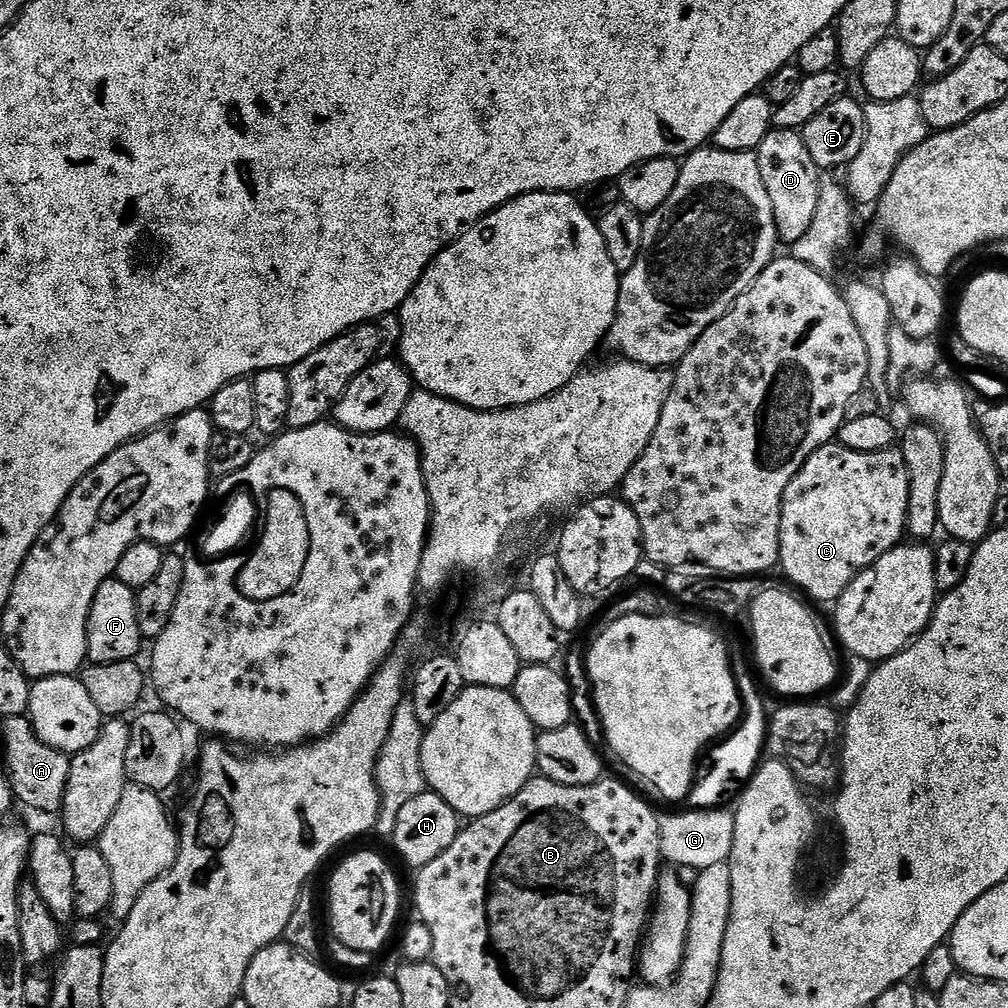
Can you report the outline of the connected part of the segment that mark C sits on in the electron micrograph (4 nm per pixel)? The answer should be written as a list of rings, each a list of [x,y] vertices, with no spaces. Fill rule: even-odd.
[[[839,442],[822,446],[794,474],[790,486],[786,486],[780,515],[779,571],[784,571],[809,601],[831,605],[840,599],[858,574],[874,566],[882,554],[905,539],[909,498],[906,458],[895,447],[881,452],[859,452],[843,448]]]

